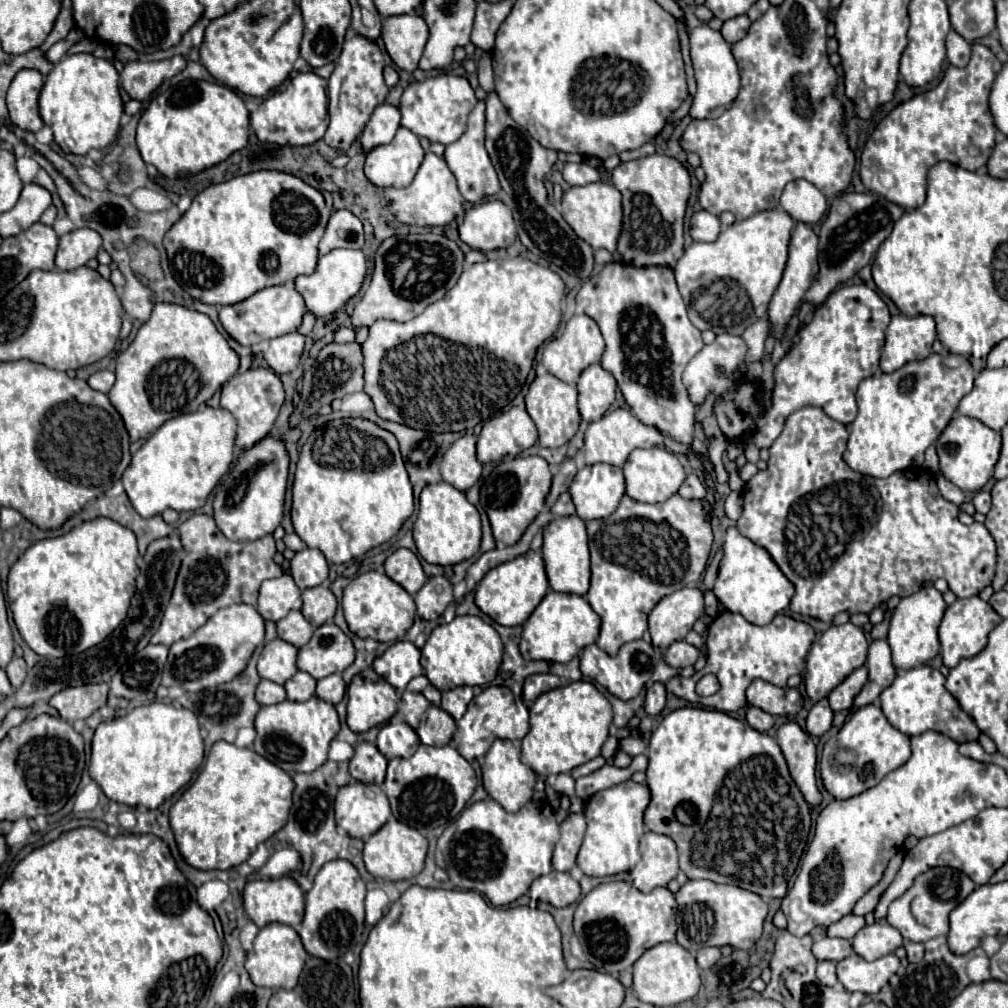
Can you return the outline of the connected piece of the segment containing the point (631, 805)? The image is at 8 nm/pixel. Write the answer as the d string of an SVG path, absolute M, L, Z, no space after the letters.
M632 780L616 784L608 790L596 792L592 796L592 800L584 808L588 830L578 852L578 860L576 860L578 868L586 876L614 876L620 872L628 872L636 866L636 862L640 860L638 842L646 830L642 816L648 802L650 802L648 786L636 784Z

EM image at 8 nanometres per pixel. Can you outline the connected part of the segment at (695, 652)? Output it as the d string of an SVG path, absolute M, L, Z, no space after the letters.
M678 640L666 650L664 660L666 660L666 664L670 664L672 668L678 670L684 666L692 666L698 660L698 656L700 656L700 650L696 646L688 644L686 640Z

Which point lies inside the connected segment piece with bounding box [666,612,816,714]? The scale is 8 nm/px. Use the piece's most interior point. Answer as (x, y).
(738, 652)

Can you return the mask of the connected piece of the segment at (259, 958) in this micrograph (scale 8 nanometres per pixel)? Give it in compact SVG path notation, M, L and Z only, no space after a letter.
M272 922L272 924L260 928L258 936L254 938L254 948L246 956L246 970L248 970L248 974L256 986L290 990L298 982L298 976L304 968L306 958L308 958L308 954L302 946L298 932L292 926Z

